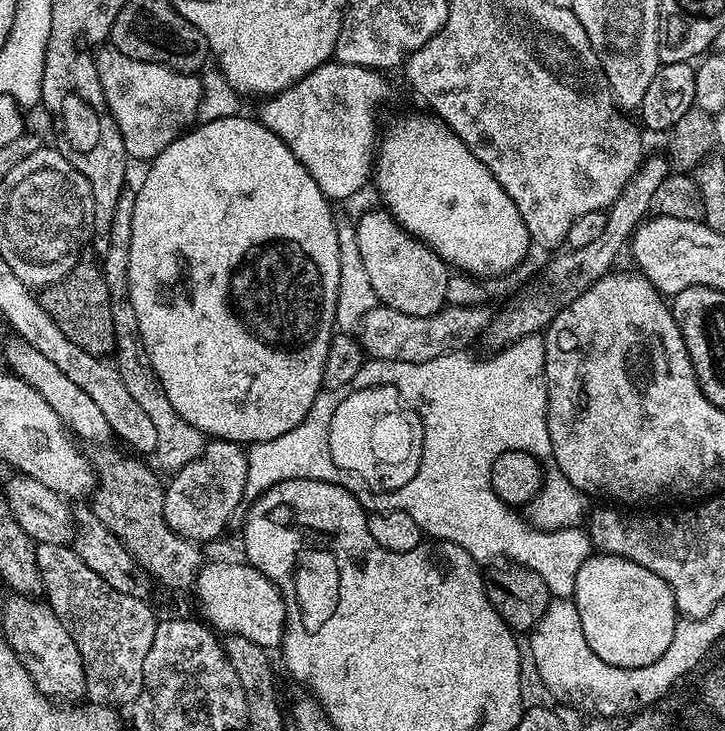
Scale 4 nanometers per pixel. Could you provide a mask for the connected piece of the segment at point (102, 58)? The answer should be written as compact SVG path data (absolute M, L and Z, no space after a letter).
M113 48L97 53L98 78L110 106L110 114L122 134L124 149L133 161L155 160L170 142L197 123L204 86L199 75L175 72L158 63L138 62Z

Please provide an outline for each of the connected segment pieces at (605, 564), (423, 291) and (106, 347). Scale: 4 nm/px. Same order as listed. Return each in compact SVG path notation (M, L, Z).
M594 554L585 560L578 570L574 601L590 650L611 667L649 666L673 641L678 613L668 583L620 556Z
M380 206L355 217L354 223L366 275L370 277L370 286L374 286L374 294L383 307L415 316L434 314L445 307L450 268L433 248L407 232L391 212Z
M99 263L76 264L68 276L43 289L42 303L50 318L54 318L58 330L62 330L62 334L66 334L66 338L70 338L74 346L82 346L86 354L101 358L111 357L115 353L114 318L110 318L110 290Z

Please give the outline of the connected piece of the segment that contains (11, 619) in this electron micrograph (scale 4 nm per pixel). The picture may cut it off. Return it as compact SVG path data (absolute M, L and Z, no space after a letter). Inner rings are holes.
M12 598L8 613L4 616L4 632L8 644L16 651L24 669L30 674L38 691L53 702L60 700L84 700L86 673L82 657L69 634L66 624L57 618L47 602L36 598Z

